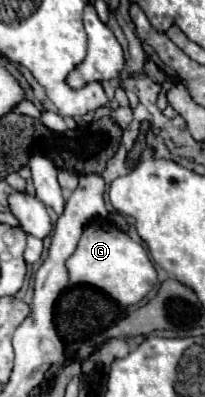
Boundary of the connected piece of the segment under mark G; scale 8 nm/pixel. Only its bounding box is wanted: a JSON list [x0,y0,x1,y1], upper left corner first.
[66,224,156,306]

